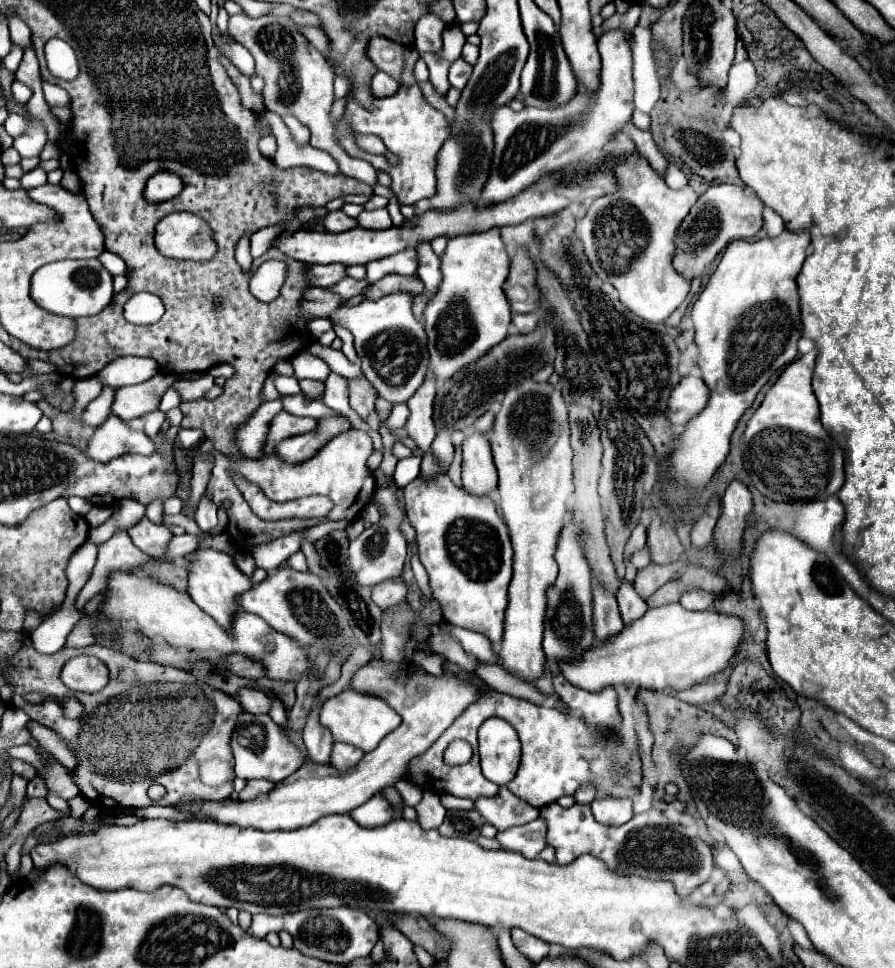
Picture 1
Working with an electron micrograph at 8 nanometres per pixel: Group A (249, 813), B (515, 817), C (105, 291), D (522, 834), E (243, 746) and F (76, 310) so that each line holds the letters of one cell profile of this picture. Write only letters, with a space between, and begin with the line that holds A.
A
B
C F
D
E

